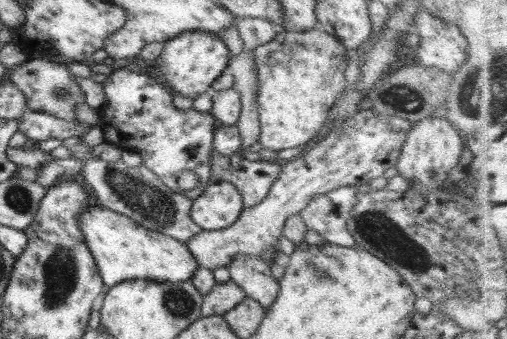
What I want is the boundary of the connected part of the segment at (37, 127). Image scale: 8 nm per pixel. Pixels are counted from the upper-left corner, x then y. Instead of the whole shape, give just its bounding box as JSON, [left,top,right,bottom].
[18,109,91,144]

